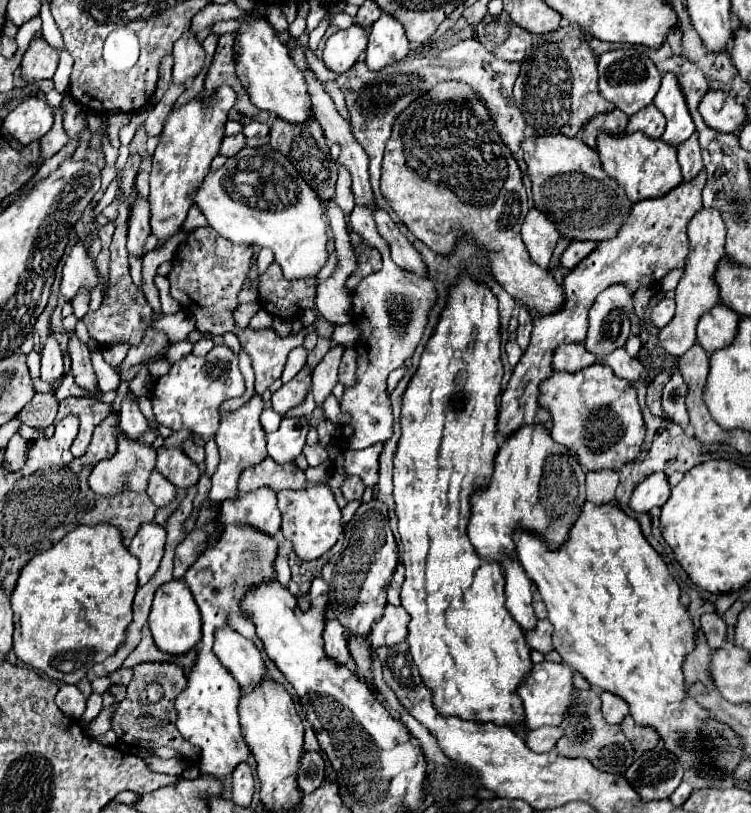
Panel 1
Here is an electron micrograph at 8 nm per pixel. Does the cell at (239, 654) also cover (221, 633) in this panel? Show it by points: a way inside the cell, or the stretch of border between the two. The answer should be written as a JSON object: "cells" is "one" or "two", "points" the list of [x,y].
{"cells":"one","points":[[231,645]]}

